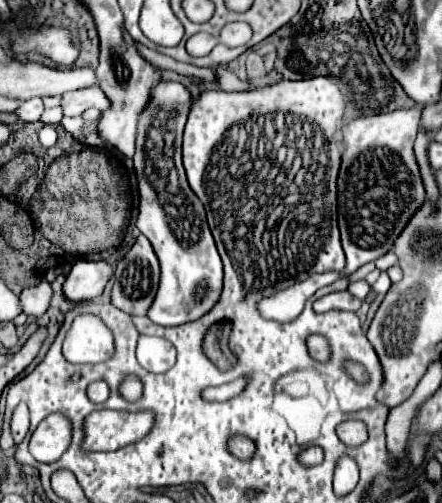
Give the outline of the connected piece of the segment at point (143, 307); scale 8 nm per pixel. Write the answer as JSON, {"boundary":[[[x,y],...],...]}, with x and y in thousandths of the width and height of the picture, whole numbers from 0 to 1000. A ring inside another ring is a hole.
{"boundary":[[[314,467],[305,487],[287,499],[287,507],[265,523],[260,531],[260,563],[251,575],[251,602],[260,610],[269,610],[274,618],[292,622],[292,626],[328,626],[333,614],[342,610],[351,583],[355,583],[355,567],[360,567],[360,519],[351,511],[351,499],[342,491],[342,483]]]}

